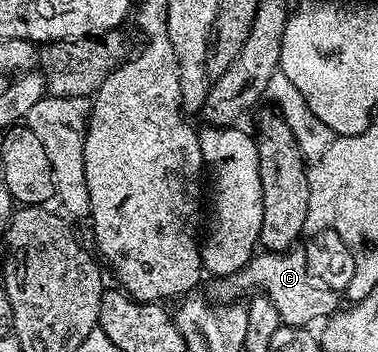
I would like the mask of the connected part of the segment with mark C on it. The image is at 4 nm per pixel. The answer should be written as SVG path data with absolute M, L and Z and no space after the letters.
M316 232L309 239L311 246L322 252L322 273L318 273L317 266L310 261L309 250L302 248L303 246L295 246L285 252L262 250L239 272L215 279L209 295L234 302L242 298L242 295L245 297L257 290L270 299L272 306L276 306L276 314L280 314L283 324L304 328L313 325L313 320L325 321L343 307L344 293L352 282L354 273L354 255L351 254L344 238L340 238L340 234L335 232Z

